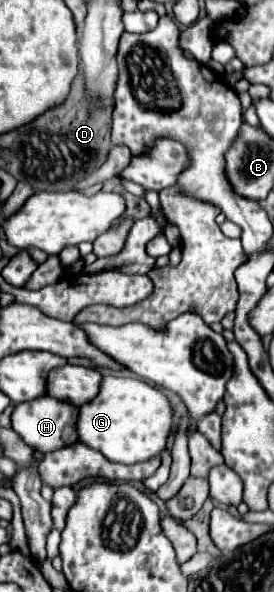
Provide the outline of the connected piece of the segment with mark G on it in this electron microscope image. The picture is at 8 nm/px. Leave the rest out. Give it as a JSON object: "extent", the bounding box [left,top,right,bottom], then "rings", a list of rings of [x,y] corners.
{"extent":[78,376,176,464],"rings":[[[104,376],[98,396],[92,402],[80,406],[80,418],[78,418],[80,442],[88,444],[94,450],[100,450],[112,462],[136,464],[136,462],[144,462],[154,456],[160,456],[164,452],[164,448],[168,446],[168,440],[174,432],[176,432],[176,422],[174,422],[174,410],[172,410],[170,400],[158,388],[146,384],[140,378]]]}

